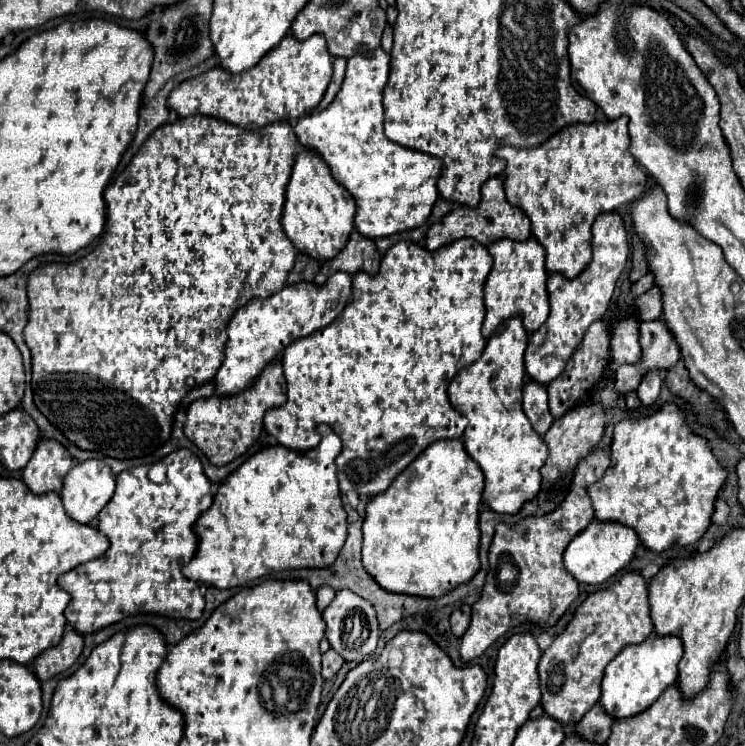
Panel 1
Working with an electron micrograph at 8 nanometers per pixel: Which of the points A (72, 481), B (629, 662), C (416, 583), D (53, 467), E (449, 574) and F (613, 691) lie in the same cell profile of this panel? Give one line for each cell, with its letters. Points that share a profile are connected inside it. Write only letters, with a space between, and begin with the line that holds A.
A
B F
C E
D

